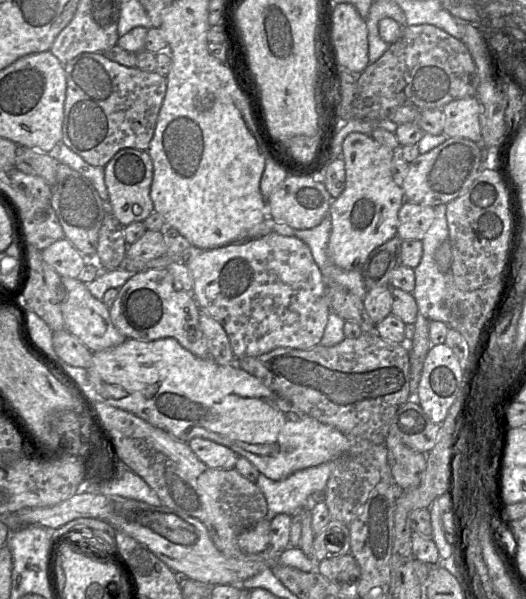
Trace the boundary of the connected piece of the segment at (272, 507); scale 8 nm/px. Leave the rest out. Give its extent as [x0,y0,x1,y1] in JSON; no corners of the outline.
[256,461,335,521]

